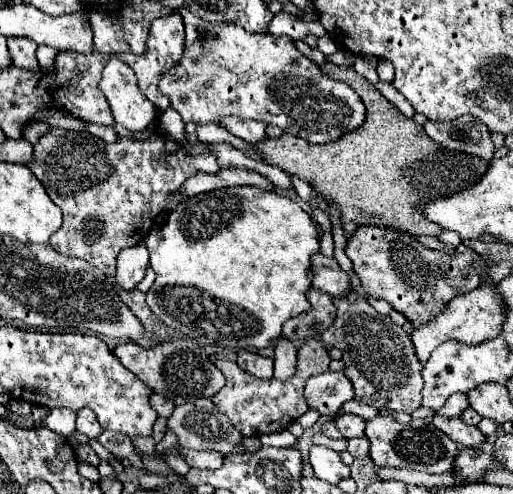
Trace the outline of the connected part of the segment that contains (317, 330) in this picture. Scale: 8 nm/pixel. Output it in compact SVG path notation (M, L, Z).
M311 289L307 293L307 297L309 297L309 303L313 305L313 309L309 313L303 313L301 317L293 317L293 319L285 321L285 325L283 325L283 335L289 341L317 337L325 329L329 329L335 321L335 305L327 293Z

